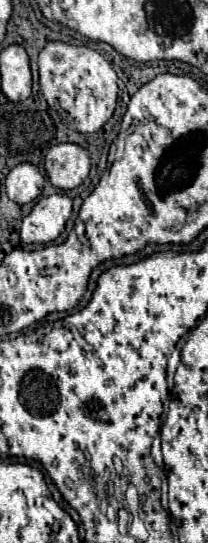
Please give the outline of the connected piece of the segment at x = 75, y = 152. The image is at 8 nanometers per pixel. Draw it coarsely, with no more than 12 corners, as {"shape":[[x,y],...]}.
{"shape":[[70,142],[46,152],[48,180],[76,188],[90,172],[88,150]]}

